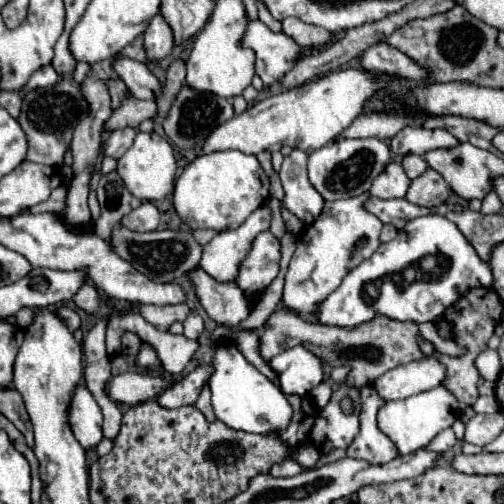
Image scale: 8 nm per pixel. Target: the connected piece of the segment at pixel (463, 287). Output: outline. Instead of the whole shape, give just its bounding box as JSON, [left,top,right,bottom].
[315,214,491,328]

